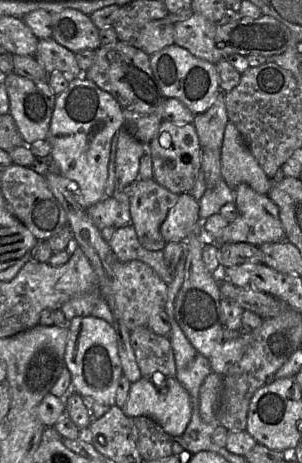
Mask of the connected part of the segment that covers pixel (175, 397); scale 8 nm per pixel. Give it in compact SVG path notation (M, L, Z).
M144 377L137 382L132 383L127 402L122 410L128 417L147 416L152 418L173 438L182 436L192 416L190 395L176 377L163 377L158 379L162 379L161 381L163 381L163 386L154 386L153 380L148 380Z

